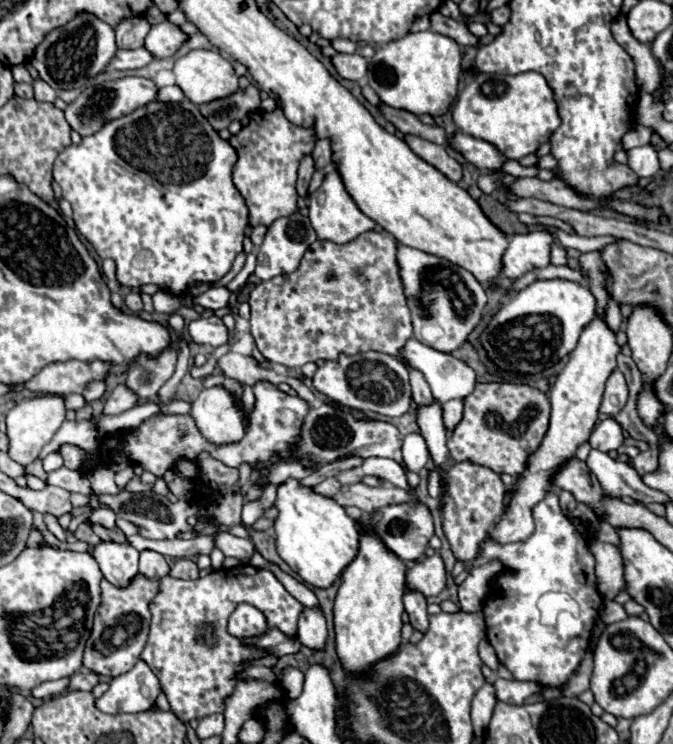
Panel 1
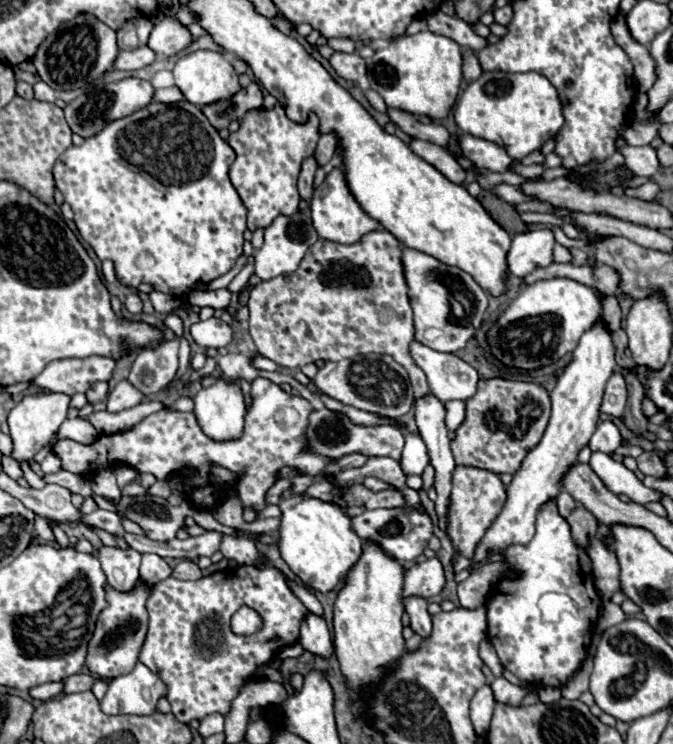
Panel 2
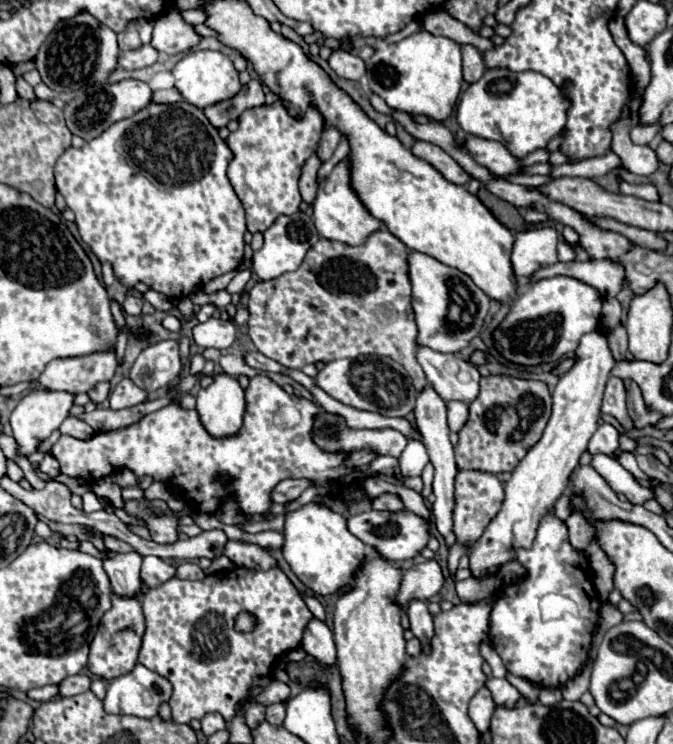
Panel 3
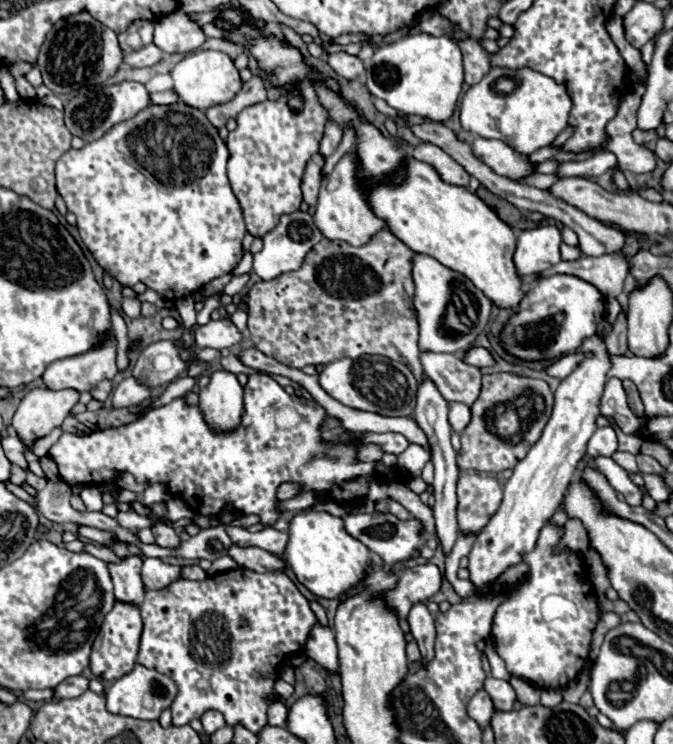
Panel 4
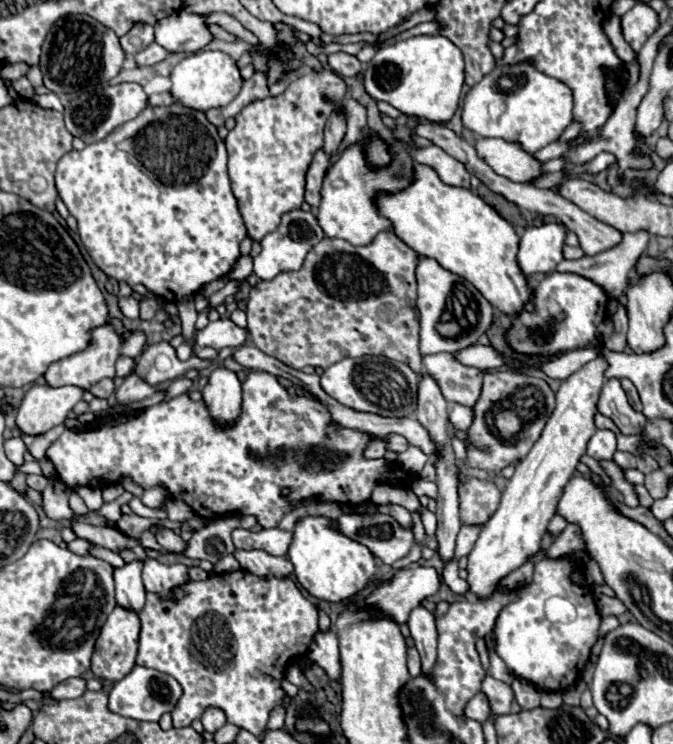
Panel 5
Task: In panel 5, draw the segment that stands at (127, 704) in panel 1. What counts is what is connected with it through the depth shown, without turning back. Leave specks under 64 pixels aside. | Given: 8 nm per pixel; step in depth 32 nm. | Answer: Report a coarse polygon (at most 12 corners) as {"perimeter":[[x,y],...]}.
{"perimeter":[[134,666],[114,682],[108,708],[158,722],[172,712],[180,684]]}

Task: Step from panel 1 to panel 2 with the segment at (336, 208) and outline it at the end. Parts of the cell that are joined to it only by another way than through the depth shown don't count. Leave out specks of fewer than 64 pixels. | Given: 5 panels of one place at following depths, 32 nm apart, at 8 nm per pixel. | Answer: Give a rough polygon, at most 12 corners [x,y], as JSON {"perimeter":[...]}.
{"perimeter":[[334,168],[310,200],[320,238],[354,244],[380,226]]}

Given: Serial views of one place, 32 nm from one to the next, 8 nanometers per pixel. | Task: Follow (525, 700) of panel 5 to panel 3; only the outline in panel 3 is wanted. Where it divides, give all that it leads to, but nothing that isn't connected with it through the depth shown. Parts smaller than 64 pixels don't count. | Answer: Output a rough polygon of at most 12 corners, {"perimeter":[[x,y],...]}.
{"perimeter":[[506,674],[506,680],[522,692],[524,698],[538,700],[536,684]]}

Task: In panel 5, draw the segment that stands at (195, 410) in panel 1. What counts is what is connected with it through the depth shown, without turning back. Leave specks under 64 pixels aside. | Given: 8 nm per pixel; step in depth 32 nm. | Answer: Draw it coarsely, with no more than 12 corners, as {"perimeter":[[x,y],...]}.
{"perimeter":[[216,368],[202,402],[216,424],[232,424],[242,410],[242,386]]}

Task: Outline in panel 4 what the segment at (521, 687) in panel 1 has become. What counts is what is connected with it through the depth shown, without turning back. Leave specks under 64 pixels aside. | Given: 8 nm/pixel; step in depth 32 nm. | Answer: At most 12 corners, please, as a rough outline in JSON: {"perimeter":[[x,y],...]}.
{"perimeter":[[488,676],[486,692],[494,708],[512,710],[516,690],[506,682]]}

